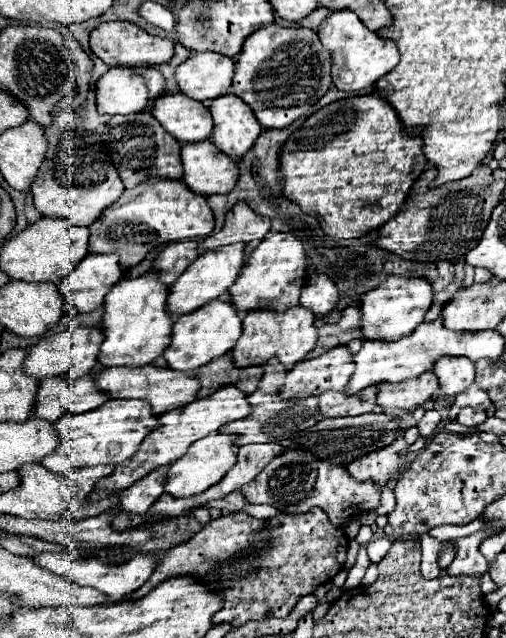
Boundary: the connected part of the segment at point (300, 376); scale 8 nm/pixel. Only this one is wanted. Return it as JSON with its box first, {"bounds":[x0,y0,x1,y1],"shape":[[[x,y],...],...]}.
{"bounds":[279,346,353,398],"shape":[[[339,346],[323,352],[317,358],[299,362],[287,372],[279,394],[283,398],[297,398],[303,394],[319,396],[327,390],[343,390],[353,370],[353,354],[347,350],[347,346]]]}

